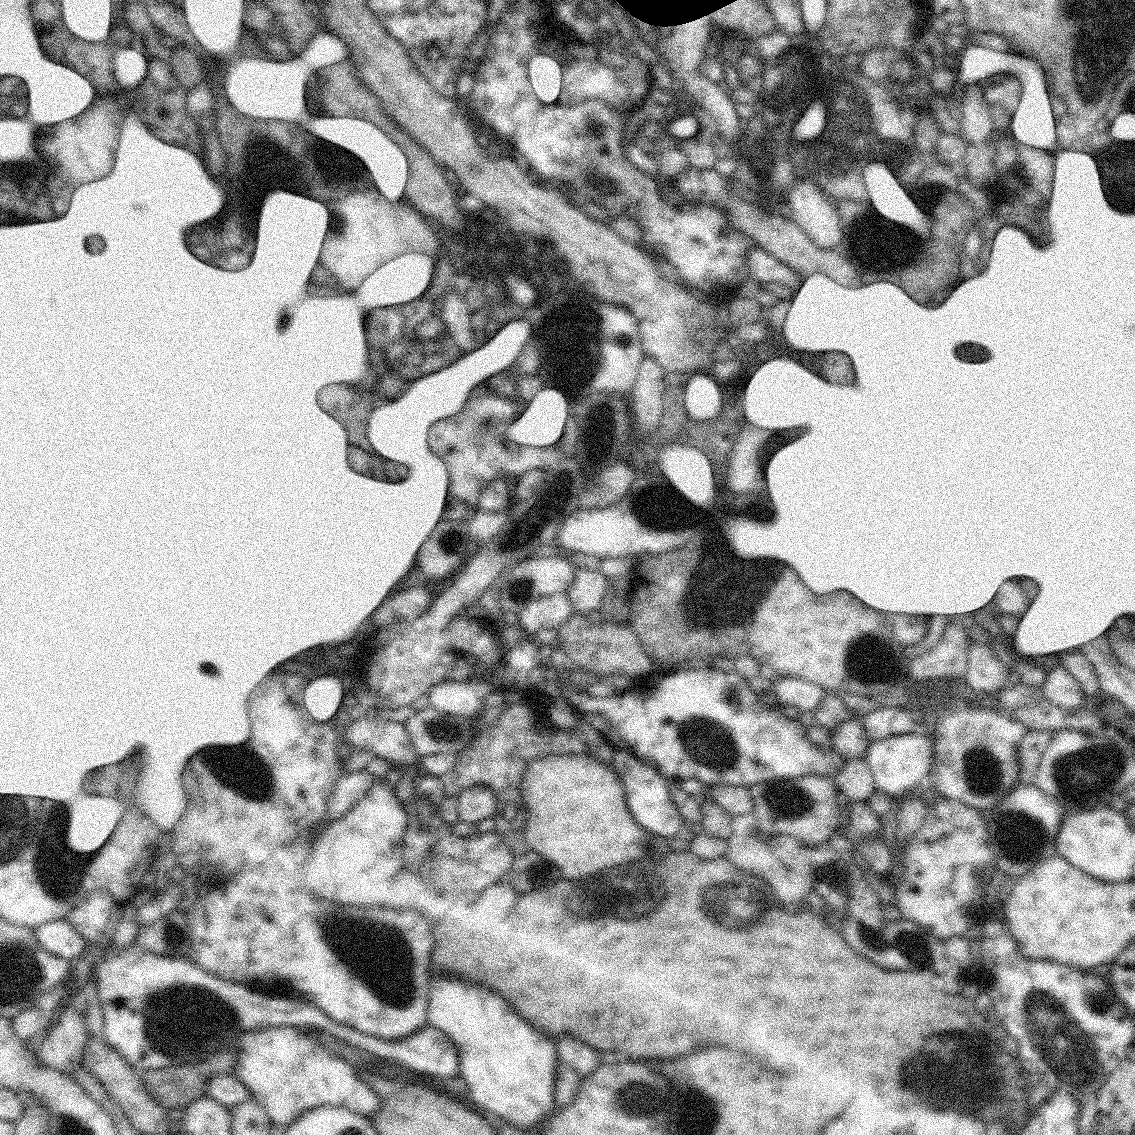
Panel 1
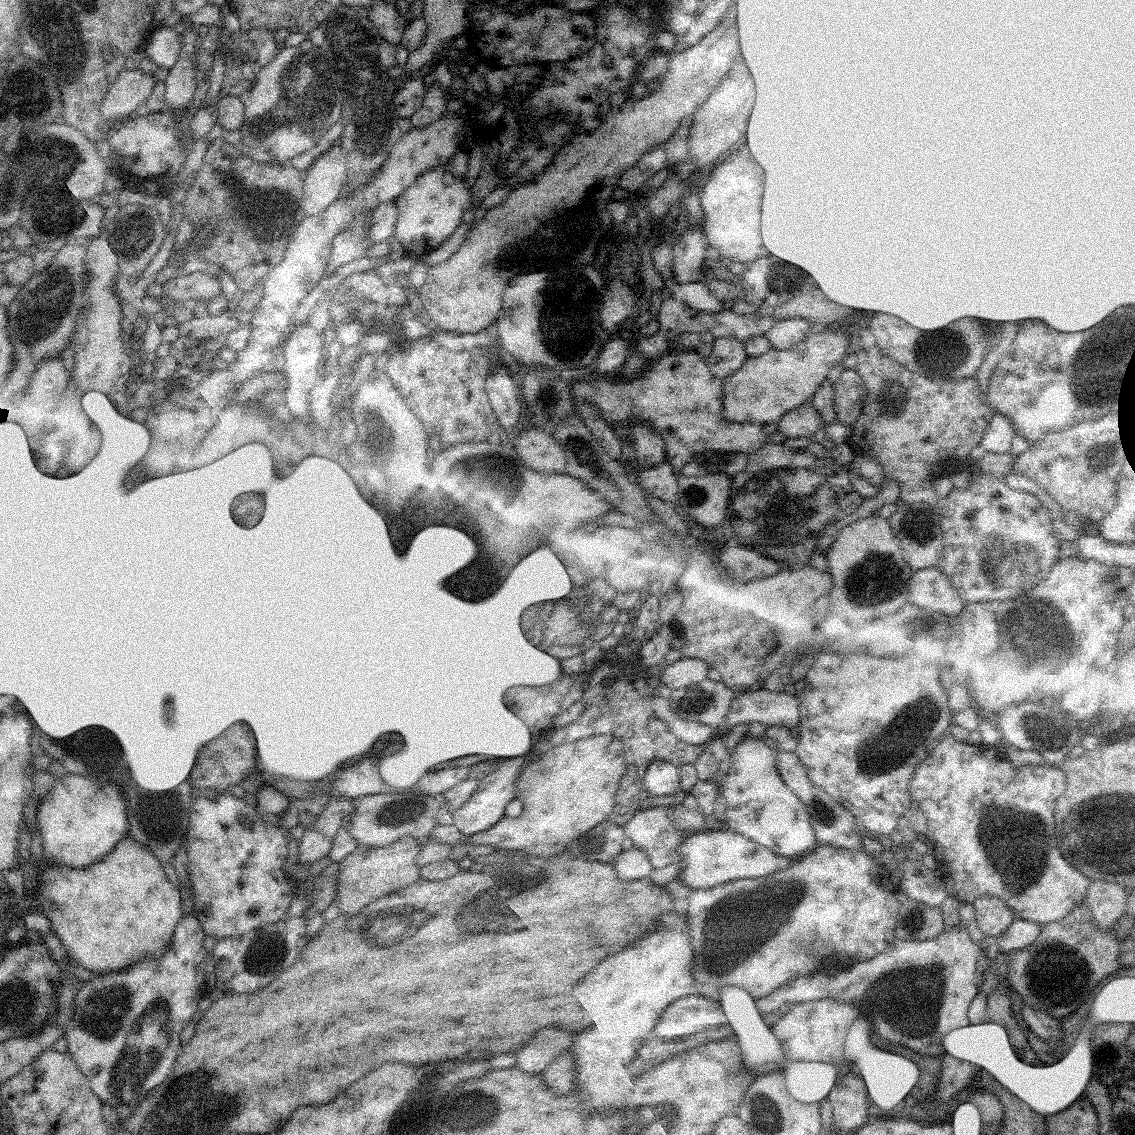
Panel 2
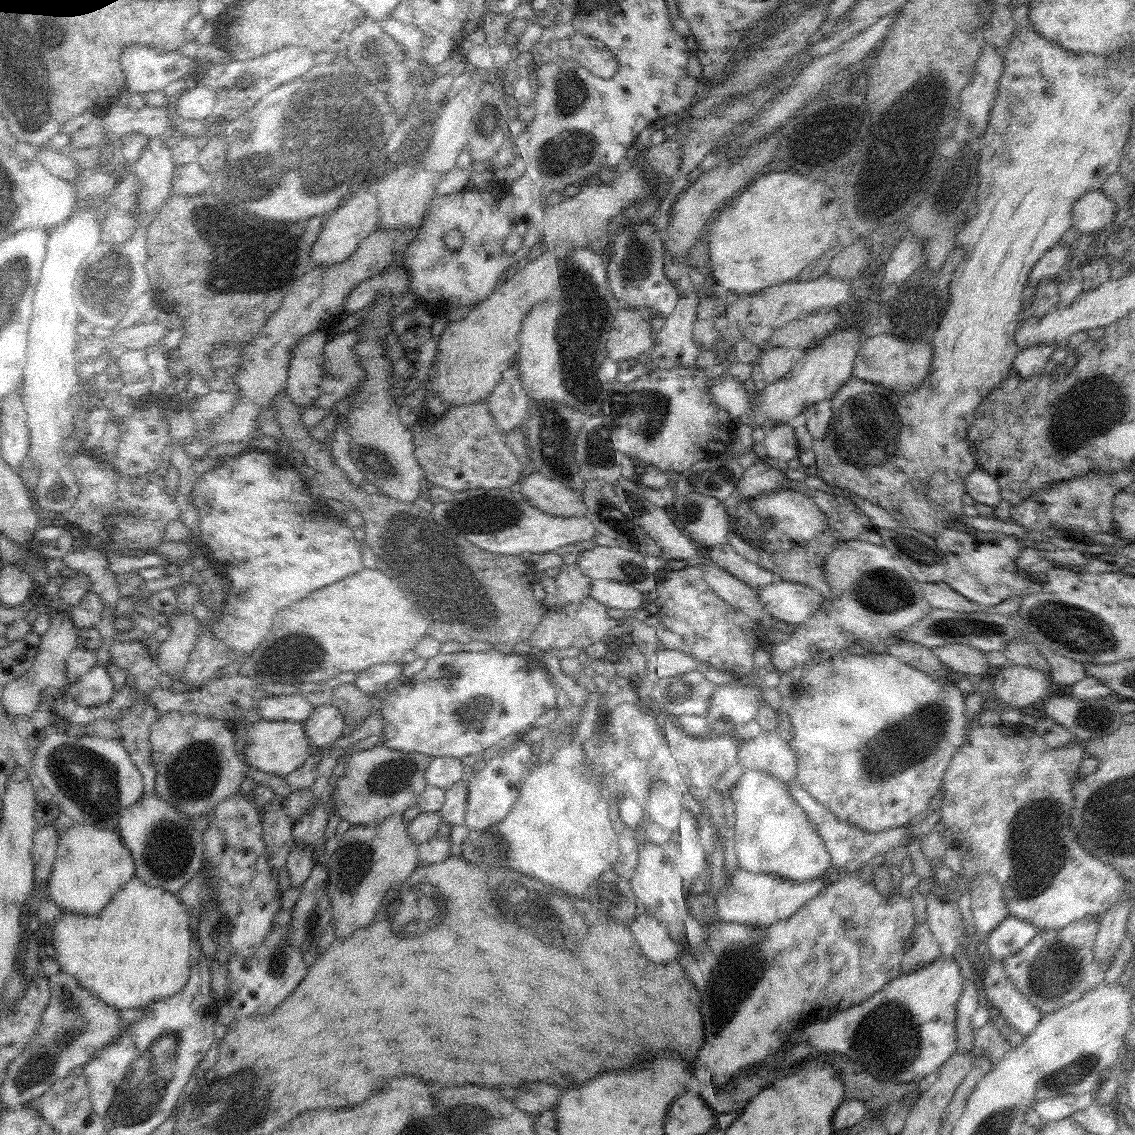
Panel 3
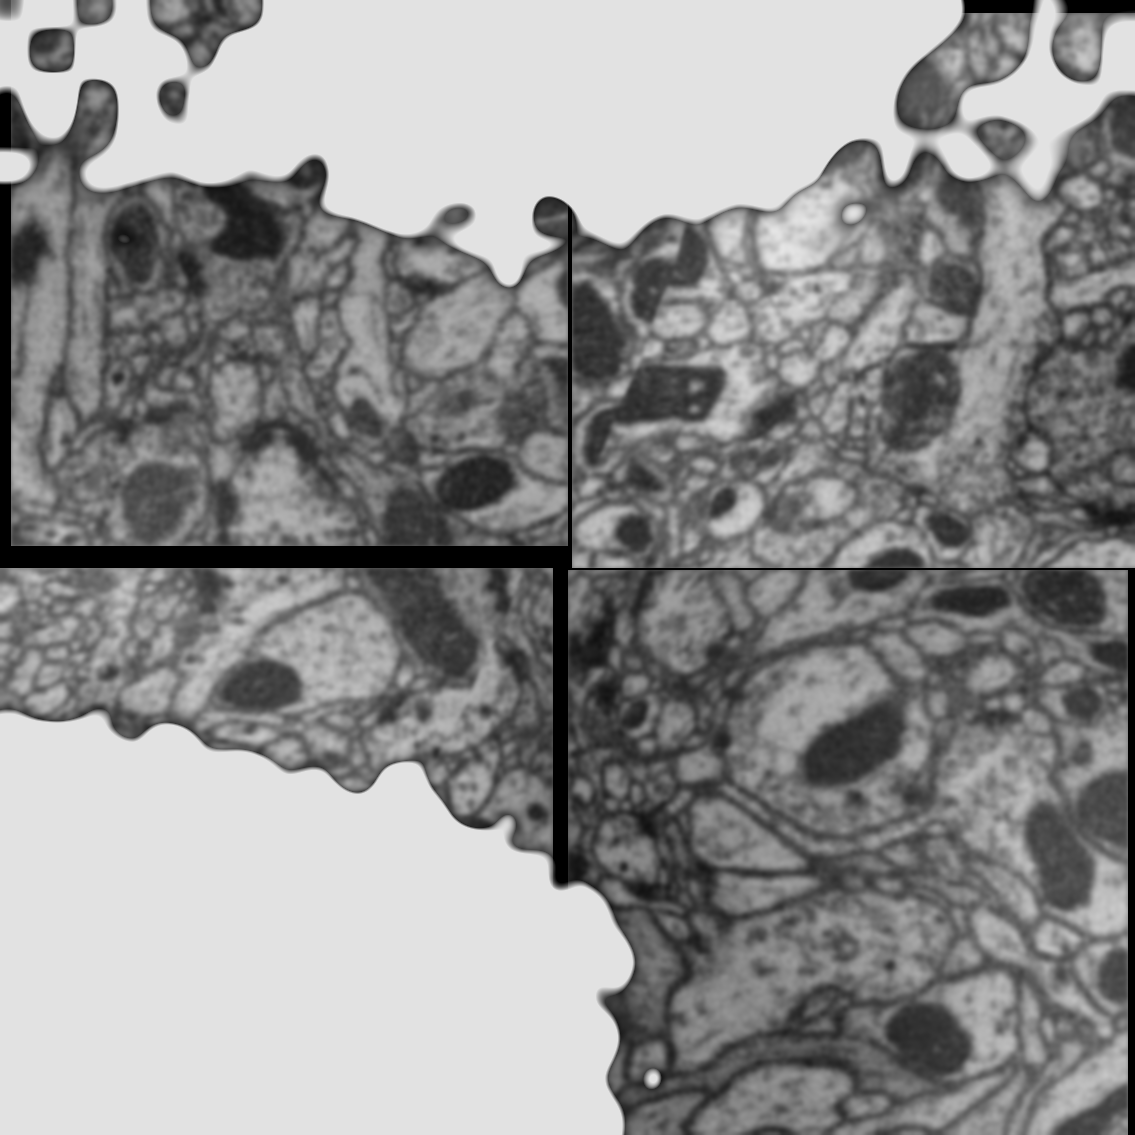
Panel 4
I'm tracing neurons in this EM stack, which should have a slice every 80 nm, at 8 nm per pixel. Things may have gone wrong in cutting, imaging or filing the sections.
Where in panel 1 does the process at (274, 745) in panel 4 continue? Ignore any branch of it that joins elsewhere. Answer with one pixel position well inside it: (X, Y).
(849, 738)

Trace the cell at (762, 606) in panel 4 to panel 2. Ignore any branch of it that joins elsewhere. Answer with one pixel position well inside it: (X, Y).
(781, 597)

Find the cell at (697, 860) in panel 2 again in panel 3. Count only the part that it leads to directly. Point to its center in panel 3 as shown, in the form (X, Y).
(747, 899)

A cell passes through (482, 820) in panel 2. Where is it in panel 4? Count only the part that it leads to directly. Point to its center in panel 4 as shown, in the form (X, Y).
(469, 788)

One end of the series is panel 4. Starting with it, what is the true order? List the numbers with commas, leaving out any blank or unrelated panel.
4, 3, 1, 2

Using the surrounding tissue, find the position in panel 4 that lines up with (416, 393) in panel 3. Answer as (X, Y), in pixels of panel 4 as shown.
(407, 356)

